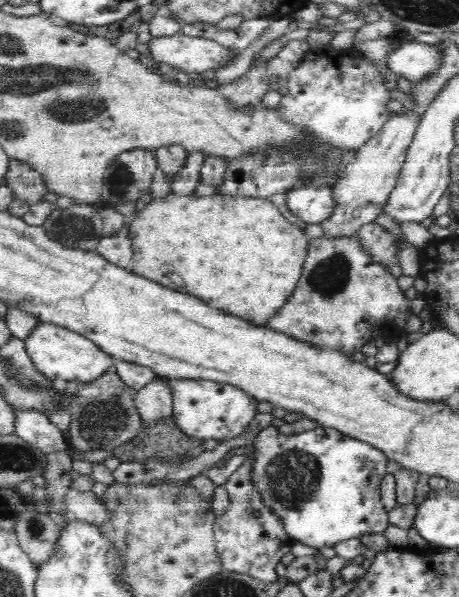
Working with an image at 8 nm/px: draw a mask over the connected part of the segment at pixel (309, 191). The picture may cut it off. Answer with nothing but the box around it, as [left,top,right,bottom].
[286,183,334,225]

